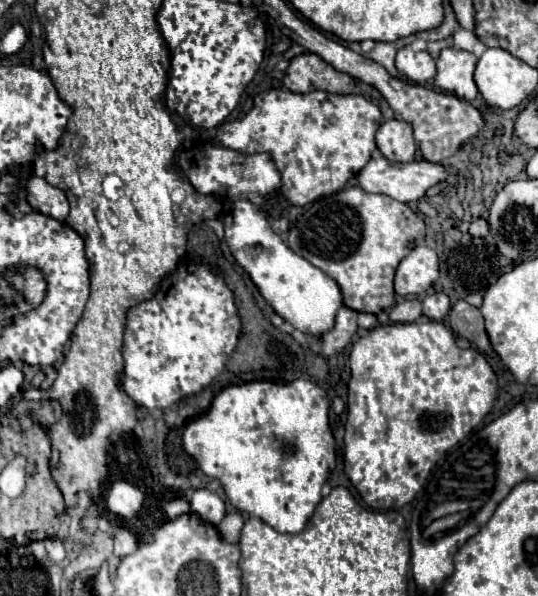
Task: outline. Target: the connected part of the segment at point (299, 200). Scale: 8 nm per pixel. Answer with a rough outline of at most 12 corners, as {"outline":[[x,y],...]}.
{"outline":[[269,89],[217,139],[269,151],[289,205],[345,187],[381,111],[363,95]]}

